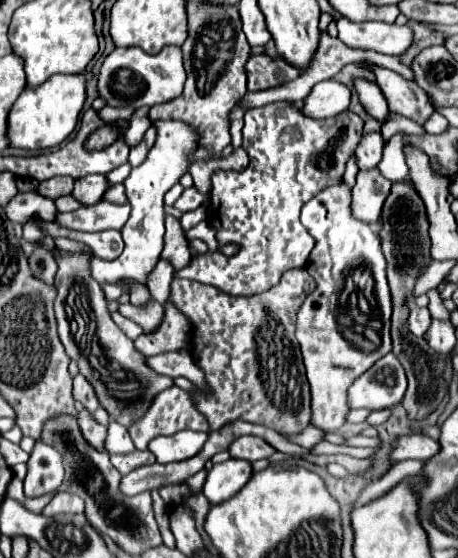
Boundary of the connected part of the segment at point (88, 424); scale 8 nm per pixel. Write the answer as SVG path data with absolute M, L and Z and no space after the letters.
M83 410L83 412L79 414L79 420L77 420L77 422L79 422L79 430L81 430L85 442L91 444L91 446L95 446L95 450L105 452L107 428L101 426L101 424L97 424L97 422L93 420L93 416L91 416L87 410Z

